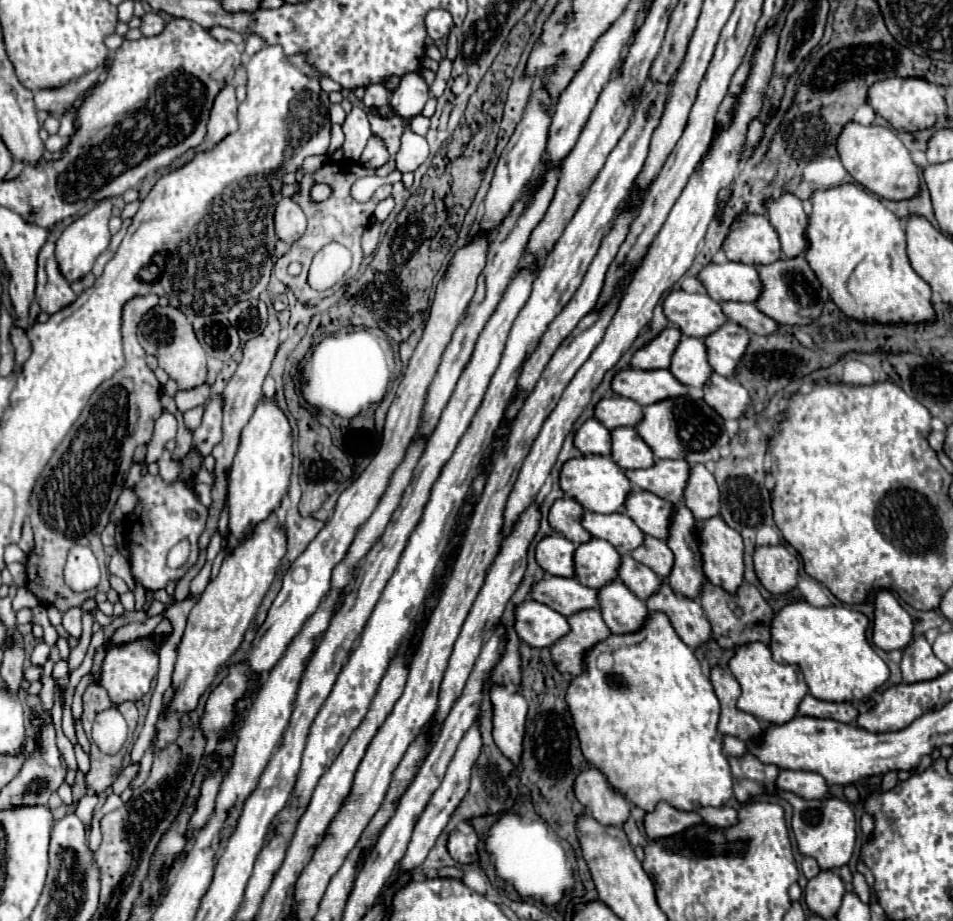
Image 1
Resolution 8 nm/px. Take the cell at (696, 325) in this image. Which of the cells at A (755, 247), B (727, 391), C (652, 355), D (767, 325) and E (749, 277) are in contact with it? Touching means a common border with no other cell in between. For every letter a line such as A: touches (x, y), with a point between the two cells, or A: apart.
A: apart
B: apart
C: touches (678, 327)
D: touches (724, 311)
E: touches (713, 298)

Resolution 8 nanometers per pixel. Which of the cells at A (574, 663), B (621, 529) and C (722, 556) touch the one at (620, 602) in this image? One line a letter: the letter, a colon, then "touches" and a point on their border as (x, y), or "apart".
A: touches (604, 621)
B: apart
C: apart

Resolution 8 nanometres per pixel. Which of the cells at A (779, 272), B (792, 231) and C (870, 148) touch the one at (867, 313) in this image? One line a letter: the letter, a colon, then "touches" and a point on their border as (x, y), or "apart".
A: touches (814, 272)
B: touches (807, 236)
C: touches (867, 190)

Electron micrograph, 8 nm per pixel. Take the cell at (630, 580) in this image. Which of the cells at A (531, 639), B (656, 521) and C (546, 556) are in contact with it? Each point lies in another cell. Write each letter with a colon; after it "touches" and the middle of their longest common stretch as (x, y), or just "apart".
A: apart
B: apart
C: apart

